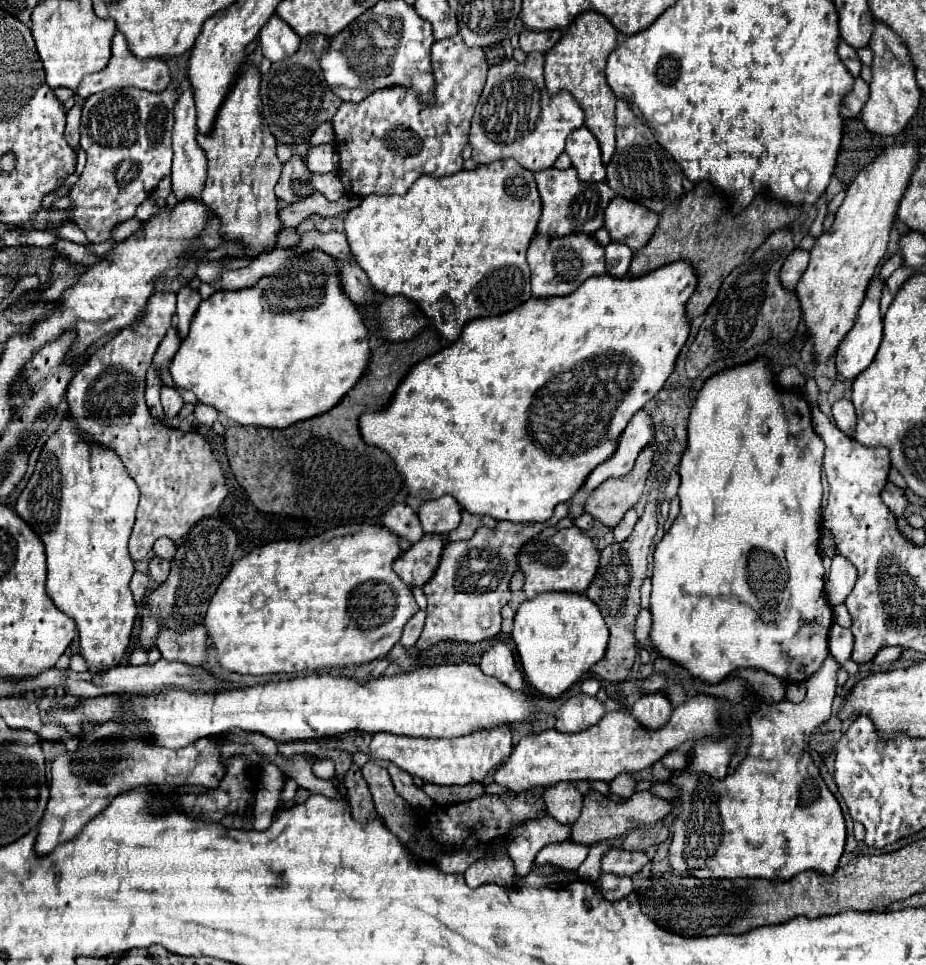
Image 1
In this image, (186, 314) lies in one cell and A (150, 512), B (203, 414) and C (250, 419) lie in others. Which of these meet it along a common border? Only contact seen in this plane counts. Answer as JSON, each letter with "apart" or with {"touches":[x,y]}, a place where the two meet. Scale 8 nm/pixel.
{"A":{"touches":[176,303]},"B":"apart","C":{"touches":[191,320]}}

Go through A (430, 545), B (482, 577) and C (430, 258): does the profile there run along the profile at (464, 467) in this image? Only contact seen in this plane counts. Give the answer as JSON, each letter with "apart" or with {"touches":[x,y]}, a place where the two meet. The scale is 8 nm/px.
{"A":"apart","B":{"touches":[535,522]},"C":{"touches":[488,316]}}

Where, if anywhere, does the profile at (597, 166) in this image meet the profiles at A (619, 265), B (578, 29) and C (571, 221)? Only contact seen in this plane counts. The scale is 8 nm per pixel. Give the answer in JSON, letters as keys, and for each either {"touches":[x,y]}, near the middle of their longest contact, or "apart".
{"A":"apart","B":{"touches":[596,142]},"C":{"touches":[584,181]}}

